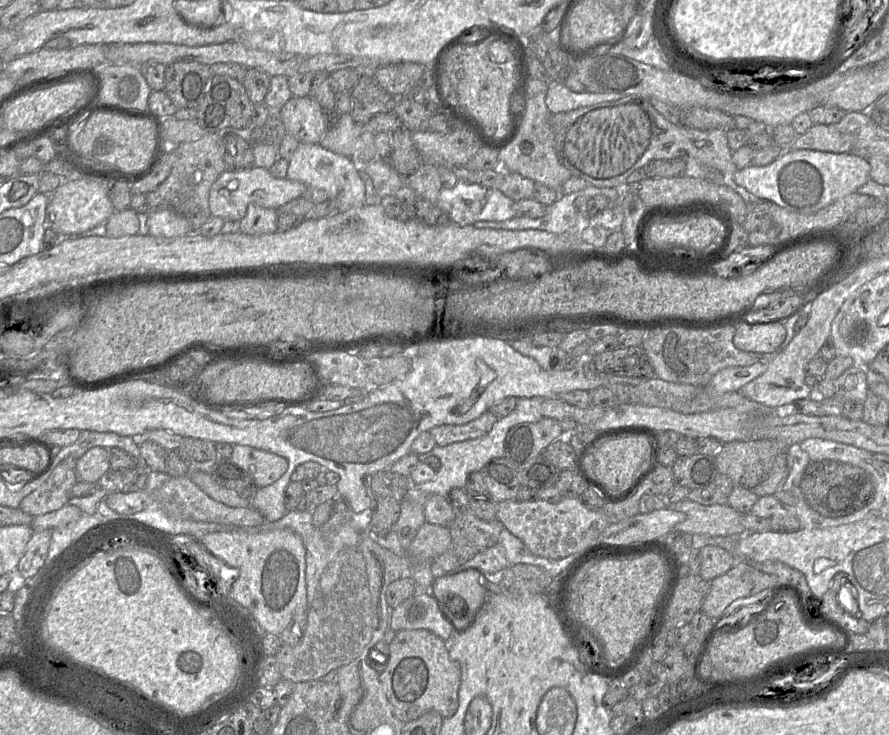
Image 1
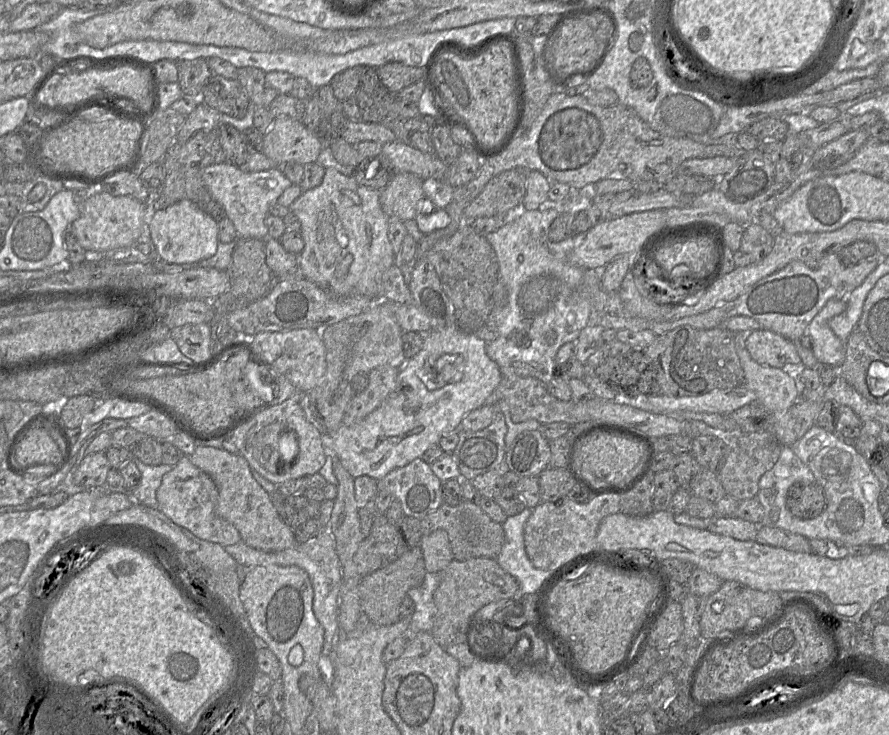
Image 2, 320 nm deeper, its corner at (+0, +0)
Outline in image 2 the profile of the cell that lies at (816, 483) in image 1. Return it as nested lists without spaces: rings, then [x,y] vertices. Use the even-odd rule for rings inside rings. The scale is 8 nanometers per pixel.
[[[795,482],[787,490],[786,507],[800,519],[818,517],[826,508],[823,488],[815,482]]]

